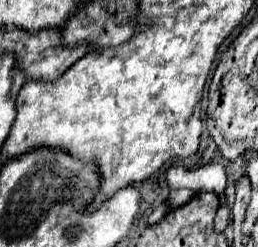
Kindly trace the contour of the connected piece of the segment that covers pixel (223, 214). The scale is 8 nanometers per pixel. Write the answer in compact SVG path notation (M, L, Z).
M222 205L216 213L216 221L214 221L214 227L216 231L224 231L226 225L228 225L228 219L230 219L230 207L228 205Z

